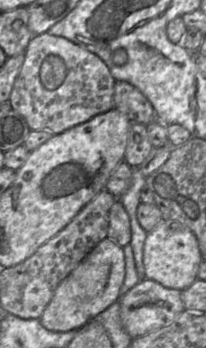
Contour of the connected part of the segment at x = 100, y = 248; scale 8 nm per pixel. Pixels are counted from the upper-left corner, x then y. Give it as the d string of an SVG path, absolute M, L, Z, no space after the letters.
M106 237L58 285L52 299L40 317L42 326L55 332L79 330L112 303L119 300L119 291L124 277L125 258L123 247Z

